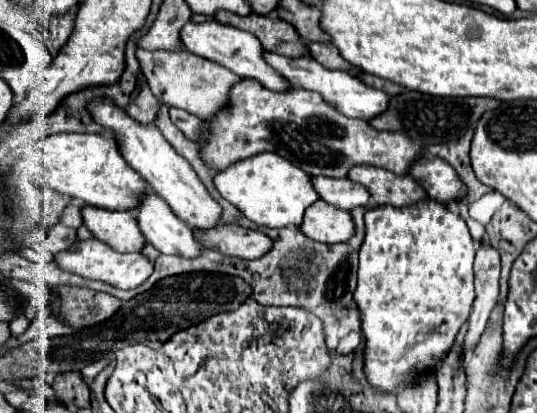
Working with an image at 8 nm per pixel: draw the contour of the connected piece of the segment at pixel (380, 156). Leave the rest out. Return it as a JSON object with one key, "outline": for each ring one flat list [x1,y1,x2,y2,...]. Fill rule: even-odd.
{"outline":[[242,79,232,85,228,105,204,121,204,137,210,137,210,141,204,141,204,147,198,145,198,153,216,171,226,169,238,159,270,151,288,157,288,161,308,175,346,177,352,165,374,165,396,175,406,175,408,165,422,155,420,147,404,133,376,131,368,121,348,119,332,109,320,93,306,89,270,91,256,79]]}

